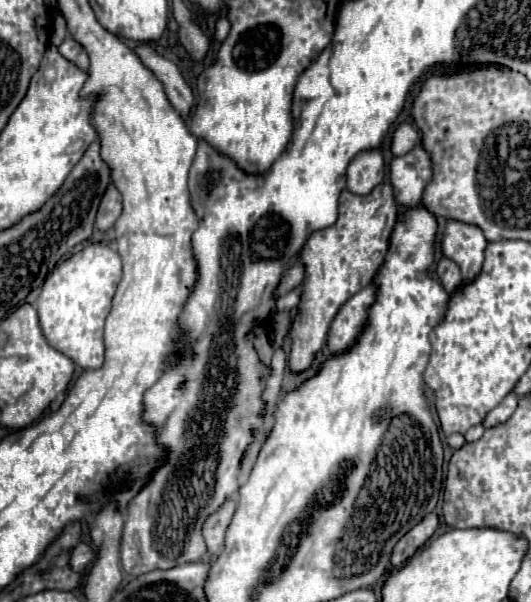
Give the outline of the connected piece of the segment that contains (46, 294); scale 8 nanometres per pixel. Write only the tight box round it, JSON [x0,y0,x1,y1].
[36,243,122,369]

